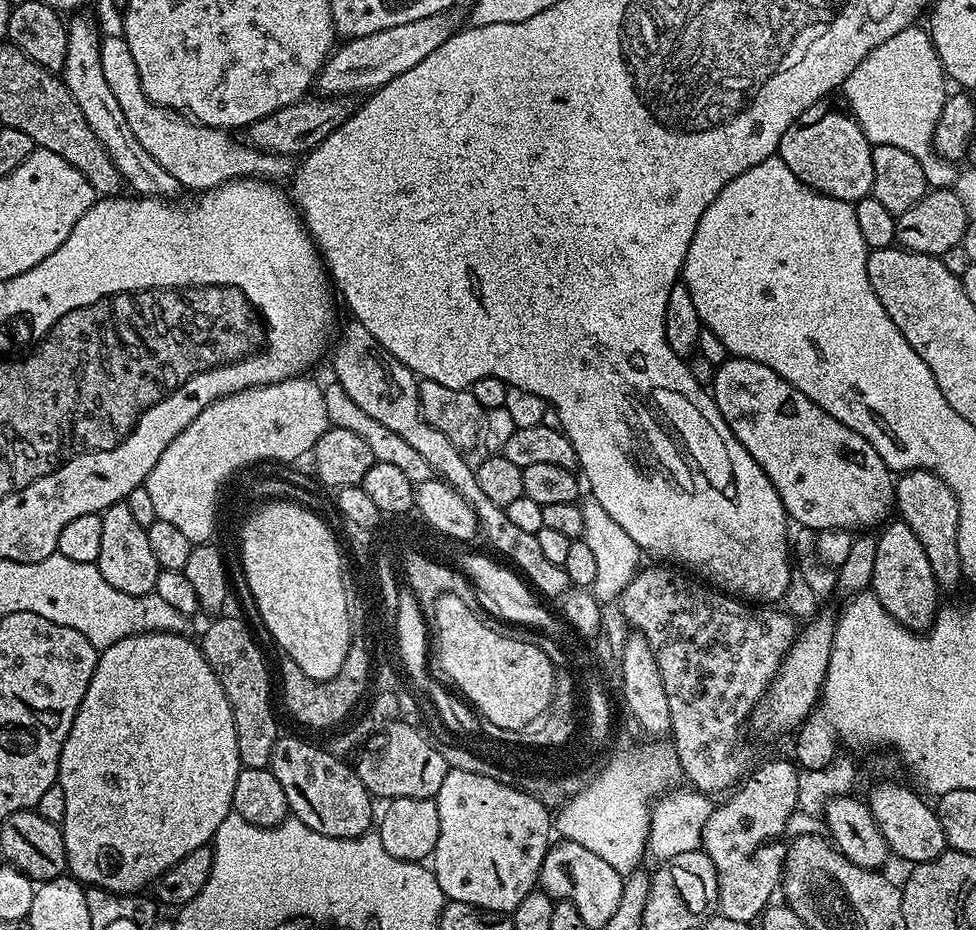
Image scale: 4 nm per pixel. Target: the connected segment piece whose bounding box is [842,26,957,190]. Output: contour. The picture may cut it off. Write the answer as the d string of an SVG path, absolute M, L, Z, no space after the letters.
M913 26L906 30L898 30L894 38L886 38L882 46L870 50L858 66L854 66L854 74L846 78L842 95L848 99L847 107L852 116L858 122L858 126L865 130L880 128L881 141L889 144L899 144L910 146L910 151L914 158L920 160L926 174L926 182L929 189L947 188L955 185L957 165L950 160L944 160L937 152L932 149L932 139L934 138L934 126L938 126L938 114L942 114L942 106L946 95L946 77L944 67L940 65L938 54L934 50L934 42L931 36L923 27Z

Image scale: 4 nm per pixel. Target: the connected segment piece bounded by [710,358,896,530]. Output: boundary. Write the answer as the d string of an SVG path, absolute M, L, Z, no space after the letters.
M729 358L715 369L710 391L726 426L730 426L734 438L742 442L750 458L762 466L774 490L778 490L782 506L795 523L797 520L815 530L876 530L893 515L896 498L894 473L886 466L878 450L874 450L862 434L854 434L850 426L842 426L838 418L830 418L822 406L810 402L802 390L790 386L790 382L774 374L770 366L762 366L762 362L753 360Z

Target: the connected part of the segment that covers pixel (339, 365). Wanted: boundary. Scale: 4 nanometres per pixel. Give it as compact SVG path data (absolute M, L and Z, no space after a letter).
M348 322L336 344L336 353L332 356L332 372L334 380L341 384L346 394L363 412L396 432L402 440L418 450L420 456L430 464L433 473L469 503L476 512L482 536L502 555L513 560L508 559L541 597L560 598L569 591L568 575L563 564L550 562L538 547L538 538L534 534L526 534L526 530L521 530L518 526L513 526L510 518L506 518L504 510L490 502L486 494L482 494L473 465L464 461L465 453L422 417L417 377L405 364L398 362L398 358L388 353L374 338L374 334L370 334L370 330L366 330L361 324Z

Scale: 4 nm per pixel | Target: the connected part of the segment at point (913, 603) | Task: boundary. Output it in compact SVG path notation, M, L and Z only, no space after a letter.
M899 518L885 523L882 531L876 536L874 578L870 590L878 598L878 602L882 602L884 609L912 632L923 634L936 621L938 585L934 578L934 570L930 570L926 550L922 550L922 542L914 538L914 530L910 530L910 526L906 526Z

